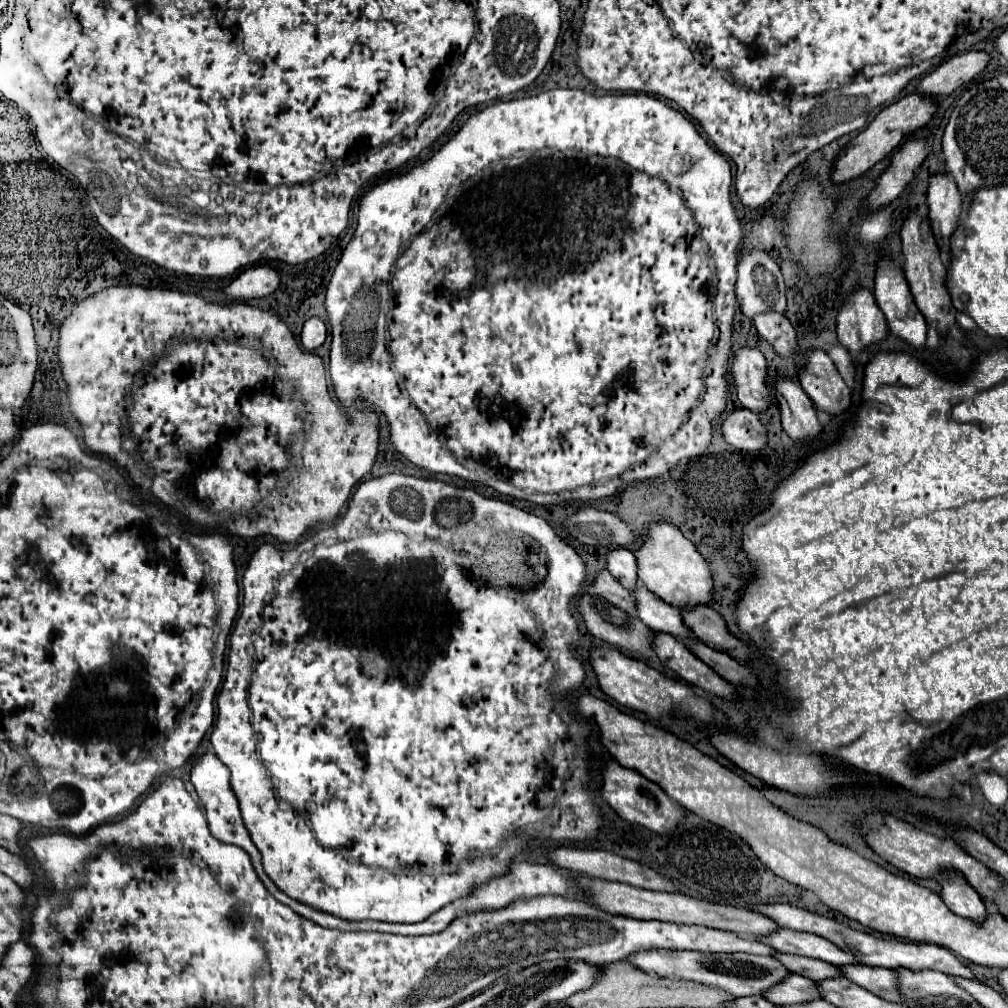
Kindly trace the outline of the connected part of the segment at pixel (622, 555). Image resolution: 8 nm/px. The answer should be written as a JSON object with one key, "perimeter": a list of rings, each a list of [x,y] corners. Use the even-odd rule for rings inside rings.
{"perimeter":[[[612,549],[606,553],[606,569],[612,573],[622,587],[634,589],[638,585],[636,579],[636,559],[628,549]]]}

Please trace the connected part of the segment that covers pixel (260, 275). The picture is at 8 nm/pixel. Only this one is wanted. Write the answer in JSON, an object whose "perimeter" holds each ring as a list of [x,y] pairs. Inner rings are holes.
{"perimeter":[[[260,265],[260,267],[252,267],[252,269],[246,269],[244,273],[240,273],[224,289],[224,293],[230,301],[258,299],[258,297],[272,295],[278,287],[280,287],[280,275],[276,273],[276,269],[272,269],[268,265]]]}

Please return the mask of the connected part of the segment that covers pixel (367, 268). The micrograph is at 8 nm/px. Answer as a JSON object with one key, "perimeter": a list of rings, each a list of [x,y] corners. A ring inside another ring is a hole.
{"perimeter":[[[552,89],[552,91],[548,91],[548,93],[540,93],[540,94],[538,94],[538,95],[534,95],[534,96],[533,96],[533,97],[531,97],[531,96],[526,96],[526,99],[516,99],[516,101],[502,101],[502,103],[496,103],[496,105],[490,105],[490,107],[486,107],[486,109],[484,109],[484,111],[480,111],[480,113],[476,113],[476,115],[472,115],[472,117],[470,117],[470,119],[468,119],[468,121],[466,121],[466,123],[464,123],[464,125],[462,125],[462,129],[460,129],[460,131],[458,131],[458,133],[456,133],[456,135],[454,135],[454,137],[452,137],[452,139],[450,139],[450,141],[448,141],[448,143],[444,143],[444,145],[442,145],[442,147],[440,147],[440,149],[438,149],[438,151],[436,151],[436,153],[434,153],[434,155],[432,155],[432,157],[430,157],[430,159],[428,159],[428,161],[426,161],[426,163],[422,163],[422,165],[418,165],[418,167],[414,167],[414,169],[410,169],[410,171],[408,171],[408,173],[404,173],[404,175],[396,175],[396,177],[390,177],[390,179],[388,179],[388,181],[382,181],[382,183],[378,183],[378,185],[376,185],[376,187],[372,187],[372,189],[370,189],[370,191],[368,191],[368,193],[366,193],[366,195],[364,195],[364,197],[362,197],[362,199],[360,199],[360,213],[358,213],[358,227],[356,227],[356,233],[354,233],[354,237],[352,237],[352,241],[350,241],[350,243],[348,243],[348,247],[346,247],[346,249],[344,249],[344,251],[342,251],[342,257],[340,257],[340,261],[338,261],[338,265],[336,265],[336,269],[334,269],[334,275],[332,275],[332,279],[330,279],[330,283],[328,283],[328,291],[326,291],[326,309],[328,309],[328,315],[330,315],[330,325],[332,325],[332,345],[330,345],[330,357],[332,357],[332,383],[334,383],[334,391],[336,391],[336,395],[338,395],[338,399],[340,399],[340,401],[342,401],[342,405],[344,405],[344,407],[346,407],[346,411],[348,411],[348,413],[352,413],[352,411],[356,411],[356,409],[358,409],[358,407],[360,407],[360,405],[372,405],[372,407],[376,407],[376,409],[380,409],[380,411],[382,411],[382,413],[384,413],[384,415],[386,415],[386,419],[388,419],[388,423],[390,423],[390,437],[392,437],[392,443],[394,443],[394,445],[396,445],[396,449],[398,449],[398,451],[400,451],[400,453],[402,453],[402,455],[404,455],[404,457],[406,457],[406,459],[410,459],[410,461],[412,461],[412,463],[414,463],[414,465],[418,465],[418,467],[422,467],[422,469],[424,469],[424,470],[426,470],[426,471],[427,471],[427,472],[429,472],[429,473],[431,473],[431,474],[438,474],[438,473],[443,473],[443,474],[446,474],[446,475],[456,475],[456,477],[462,477],[462,479],[465,479],[465,480],[467,480],[467,481],[472,481],[472,482],[478,482],[478,483],[482,483],[482,484],[485,484],[485,485],[487,485],[487,486],[489,486],[489,487],[491,487],[491,488],[492,488],[492,489],[494,489],[494,490],[496,490],[496,491],[498,491],[498,492],[499,492],[499,493],[501,493],[501,494],[504,494],[504,495],[509,495],[509,496],[510,496],[510,497],[513,497],[513,498],[516,498],[516,499],[524,499],[524,500],[527,500],[527,501],[529,501],[529,502],[531,502],[531,503],[533,503],[533,504],[535,504],[535,505],[539,505],[539,506],[551,506],[551,505],[556,505],[556,504],[559,504],[559,503],[562,503],[562,501],[572,501],[572,499],[582,499],[582,501],[588,501],[588,499],[600,499],[600,498],[604,498],[604,497],[609,497],[609,496],[611,496],[611,495],[612,495],[612,493],[617,493],[617,492],[619,492],[619,490],[621,490],[621,486],[625,486],[625,485],[626,485],[626,484],[628,484],[628,483],[631,483],[631,482],[632,482],[632,479],[646,479],[646,477],[656,477],[656,475],[660,475],[660,473],[664,473],[664,471],[666,471],[666,469],[670,469],[670,467],[672,467],[672,465],[674,465],[674,463],[676,463],[676,461],[680,461],[680,459],[684,459],[684,457],[694,457],[694,455],[700,455],[700,453],[704,453],[704,451],[706,451],[706,447],[708,447],[708,443],[710,443],[710,437],[712,437],[712,421],[714,421],[714,417],[718,417],[718,413],[720,413],[720,411],[722,411],[722,409],[724,409],[724,407],[726,407],[726,385],[728,385],[728,379],[726,379],[726,375],[728,375],[728,359],[730,359],[730,355],[732,355],[732,353],[730,353],[730,333],[732,333],[732,315],[734,315],[734,311],[736,311],[736,307],[738,307],[738,303],[736,303],[736,295],[734,295],[734,283],[736,283],[736,259],[738,259],[738,255],[736,255],[736,251],[738,251],[738,247],[740,247],[740,219],[738,219],[738,217],[736,217],[736,213],[734,213],[734,207],[732,207],[732,201],[730,201],[730,187],[732,187],[732,175],[730,175],[730,163],[728,163],[728,161],[726,161],[726,159],[724,159],[724,157],[722,157],[722,155],[720,155],[720,153],[718,153],[718,151],[714,151],[714,149],[712,149],[712,147],[710,147],[710,145],[708,145],[708,143],[706,143],[706,141],[704,141],[704,139],[702,139],[702,137],[700,137],[700,135],[698,135],[698,131],[696,131],[696,129],[694,129],[694,125],[692,125],[692,123],[690,123],[690,121],[688,121],[688,119],[686,119],[686,117],[684,117],[684,115],[682,115],[682,113],[678,113],[678,111],[674,111],[674,109],[670,109],[670,107],[668,107],[668,104],[667,104],[667,102],[666,102],[666,101],[665,101],[665,100],[668,100],[668,99],[664,99],[664,98],[661,98],[661,97],[659,97],[659,98],[655,98],[655,97],[653,97],[653,96],[652,96],[652,95],[646,95],[646,94],[645,94],[645,93],[632,93],[632,92],[618,92],[618,91],[604,91],[604,90],[603,90],[603,89],[600,89],[600,90],[602,90],[602,91],[603,91],[603,93],[602,93],[602,94],[601,94],[601,95],[598,95],[598,94],[593,94],[593,95],[590,95],[590,93],[584,93],[584,91],[578,91],[578,89]],[[532,217],[544,217],[544,219],[546,219],[546,221],[550,221],[550,219],[554,219],[554,221],[550,221],[550,223],[564,223],[564,217],[568,217],[568,221],[570,221],[570,217],[572,217],[572,219],[574,219],[574,223],[572,223],[572,227],[568,227],[568,231],[564,231],[564,235],[552,235],[552,239],[548,239],[548,235],[544,235],[544,223],[540,223],[540,227],[536,227],[536,235],[532,235],[532,231],[530,231],[530,227],[524,227],[524,225],[526,225],[526,223],[524,223],[524,221],[532,221]],[[384,327],[386,327],[386,329],[388,329],[388,333],[390,333],[390,345],[388,345],[388,349],[386,349],[386,329],[384,329]],[[706,349],[708,349],[708,354],[709,354],[709,358],[711,358],[711,359],[713,359],[713,361],[716,361],[716,366],[714,366],[714,369],[713,369],[713,372],[712,372],[712,373],[711,373],[711,375],[710,375],[710,376],[709,376],[709,377],[708,377],[708,378],[706,378],[706,379],[705,379],[705,386],[706,386],[706,392],[705,392],[705,393],[704,393],[704,394],[703,394],[703,395],[702,395],[702,399],[700,399],[700,403],[698,403],[698,407],[696,407],[696,399],[698,399],[698,397],[700,397],[700,391],[704,391],[704,381],[702,381],[702,379],[704,379],[704,367],[706,367],[706,359],[708,359],[708,355],[704,355],[704,353],[706,353]]]}

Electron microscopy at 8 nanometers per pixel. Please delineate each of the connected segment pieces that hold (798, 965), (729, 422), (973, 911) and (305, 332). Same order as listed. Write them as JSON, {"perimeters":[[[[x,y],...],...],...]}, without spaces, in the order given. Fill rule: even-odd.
{"perimeters":[[[[780,953],[778,959],[792,971],[798,975],[804,975],[812,981],[826,981],[826,979],[838,979],[844,977],[840,967],[834,967],[830,963],[822,963],[818,959],[804,959],[804,957],[796,957],[796,955],[784,955]]],[[[734,409],[720,423],[728,445],[740,451],[758,451],[766,447],[766,427],[750,409]]],[[[942,873],[940,881],[942,881],[942,899],[952,913],[956,913],[958,917],[970,919],[978,925],[984,923],[988,915],[986,907],[980,895],[976,895],[976,891],[972,891],[972,887],[968,887],[960,875]]],[[[310,317],[304,323],[304,329],[300,333],[300,341],[302,341],[306,351],[318,349],[326,341],[326,325],[324,325],[324,321],[320,317]]]]}

